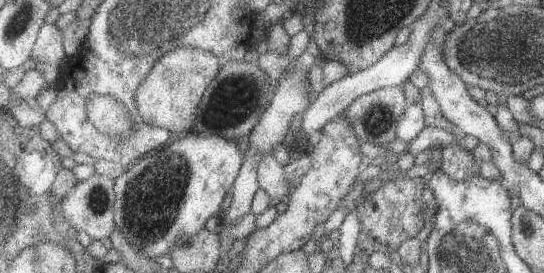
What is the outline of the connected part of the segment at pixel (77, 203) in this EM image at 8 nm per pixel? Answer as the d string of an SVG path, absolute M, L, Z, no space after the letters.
M96 174L78 183L69 197L61 203L61 211L67 215L67 219L80 232L89 233L95 240L108 241L108 238L118 229L117 221L115 221L115 203L117 200L116 180Z

